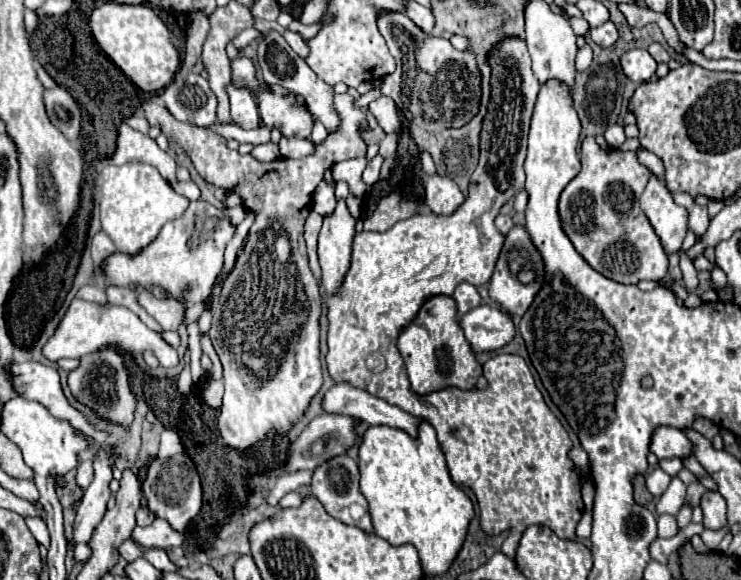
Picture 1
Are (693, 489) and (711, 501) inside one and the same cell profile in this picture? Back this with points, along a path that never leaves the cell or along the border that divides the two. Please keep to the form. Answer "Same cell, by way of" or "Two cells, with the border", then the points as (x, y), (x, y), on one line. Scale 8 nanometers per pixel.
Two cells, with the border (700, 506), (700, 499), (702, 499), (702, 495), (704, 495), (704, 493), (706, 493), (706, 491), (708, 490)

